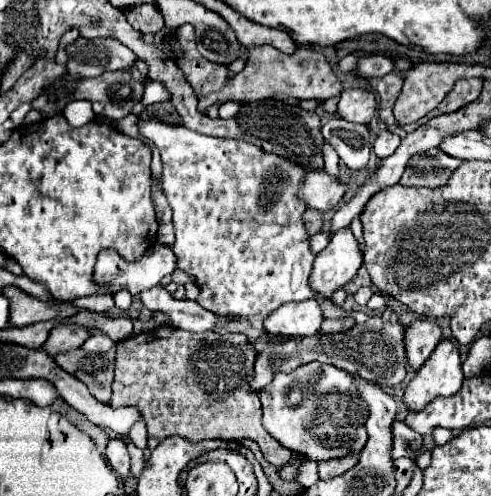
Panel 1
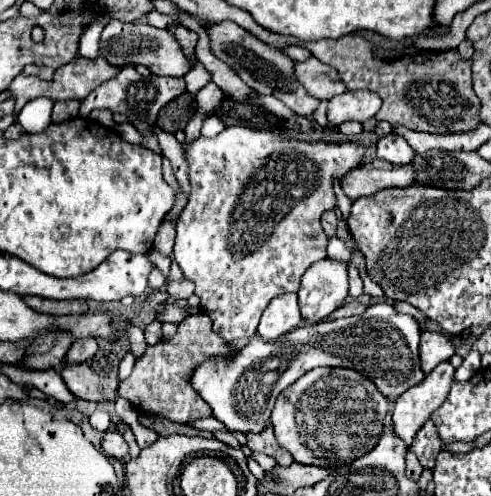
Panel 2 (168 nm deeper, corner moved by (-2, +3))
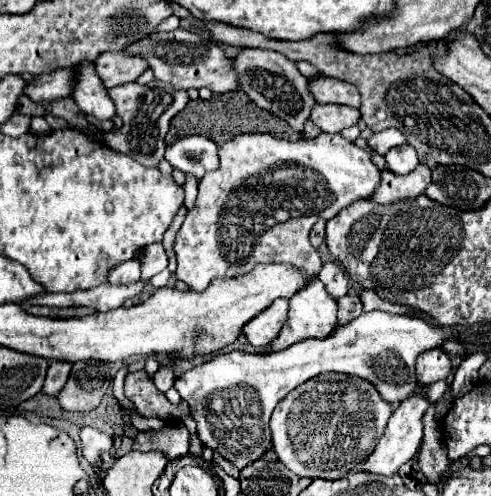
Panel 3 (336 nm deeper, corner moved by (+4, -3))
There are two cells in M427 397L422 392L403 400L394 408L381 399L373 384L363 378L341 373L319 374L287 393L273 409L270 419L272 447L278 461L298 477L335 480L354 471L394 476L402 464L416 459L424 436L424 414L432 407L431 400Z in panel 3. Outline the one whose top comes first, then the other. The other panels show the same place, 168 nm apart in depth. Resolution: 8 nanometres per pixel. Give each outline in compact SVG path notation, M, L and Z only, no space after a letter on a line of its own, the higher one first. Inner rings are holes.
M341 373L319 374L287 393L273 409L270 419L272 447L278 461L298 477L340 479L351 472L362 471L364 462L372 456L394 409L381 399L373 384L363 378Z
M422 392L419 395L403 400L394 409L387 421L387 425L385 425L381 439L379 439L375 450L373 450L372 456L364 462L362 471L376 472L382 476L394 476L398 473L402 464L406 464L411 459L416 459L424 436L424 414L432 407L431 400L427 397L427 394Z

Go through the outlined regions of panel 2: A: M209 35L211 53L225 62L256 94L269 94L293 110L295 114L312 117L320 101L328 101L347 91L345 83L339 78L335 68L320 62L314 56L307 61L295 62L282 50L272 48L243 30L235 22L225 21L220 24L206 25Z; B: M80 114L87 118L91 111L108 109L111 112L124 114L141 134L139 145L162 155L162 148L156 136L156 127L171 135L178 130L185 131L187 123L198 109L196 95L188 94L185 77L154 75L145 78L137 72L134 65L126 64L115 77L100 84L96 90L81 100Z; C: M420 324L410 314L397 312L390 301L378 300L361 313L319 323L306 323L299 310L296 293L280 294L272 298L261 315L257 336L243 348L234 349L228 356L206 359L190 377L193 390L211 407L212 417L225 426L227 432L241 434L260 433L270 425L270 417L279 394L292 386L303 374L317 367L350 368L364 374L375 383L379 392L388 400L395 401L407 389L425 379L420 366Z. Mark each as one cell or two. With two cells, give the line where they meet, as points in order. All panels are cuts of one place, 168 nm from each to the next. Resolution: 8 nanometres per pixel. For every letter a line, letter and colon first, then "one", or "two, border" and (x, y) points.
A: two, border (296, 63), (293, 66), (295, 78), (311, 96), (320, 100)
B: two, border (186, 93), (184, 92), (173, 99), (159, 111), (156, 120), (157, 126)
C: two, border (305, 322), (277, 339), (265, 340), (257, 336)

